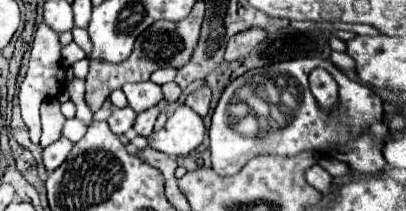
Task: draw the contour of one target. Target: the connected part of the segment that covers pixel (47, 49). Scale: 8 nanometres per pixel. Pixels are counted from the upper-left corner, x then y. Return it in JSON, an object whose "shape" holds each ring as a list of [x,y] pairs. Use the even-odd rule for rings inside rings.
{"shape":[[[45,22],[39,24],[33,44],[31,44],[31,58],[29,58],[29,70],[27,76],[19,88],[19,106],[21,106],[21,116],[29,128],[29,136],[31,140],[37,144],[39,136],[41,136],[41,122],[39,122],[39,106],[41,102],[55,98],[61,92],[61,82],[57,80],[57,72],[61,68],[61,42],[59,42],[59,34],[55,30],[51,30]]]}

